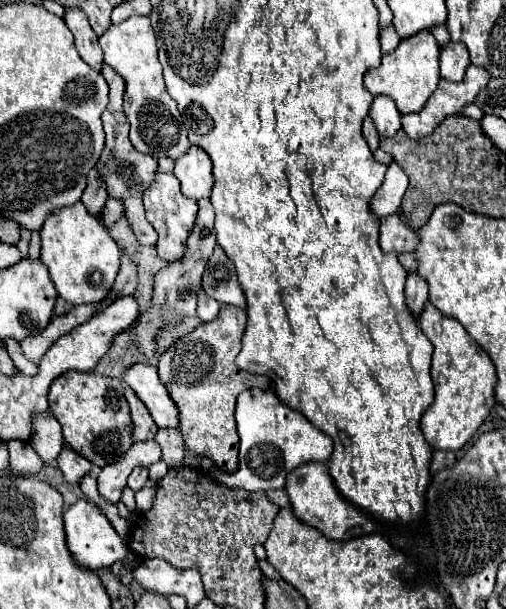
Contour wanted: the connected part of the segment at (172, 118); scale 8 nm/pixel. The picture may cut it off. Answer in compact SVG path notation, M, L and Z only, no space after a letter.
M131 17L119 25L111 25L101 37L99 45L105 53L105 63L115 69L125 79L123 93L123 111L131 123L131 143L137 151L149 153L151 157L171 157L177 159L183 155L191 143L177 111L175 101L169 99L163 81L163 67L157 59L155 33L151 29L149 17Z

